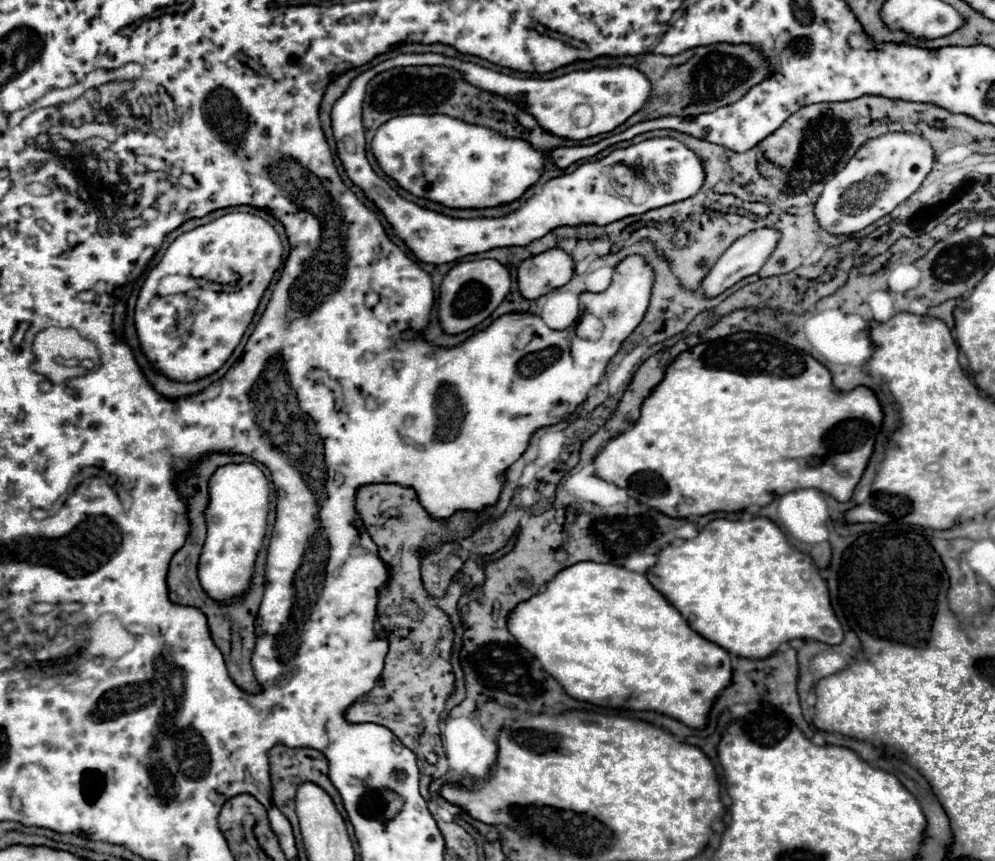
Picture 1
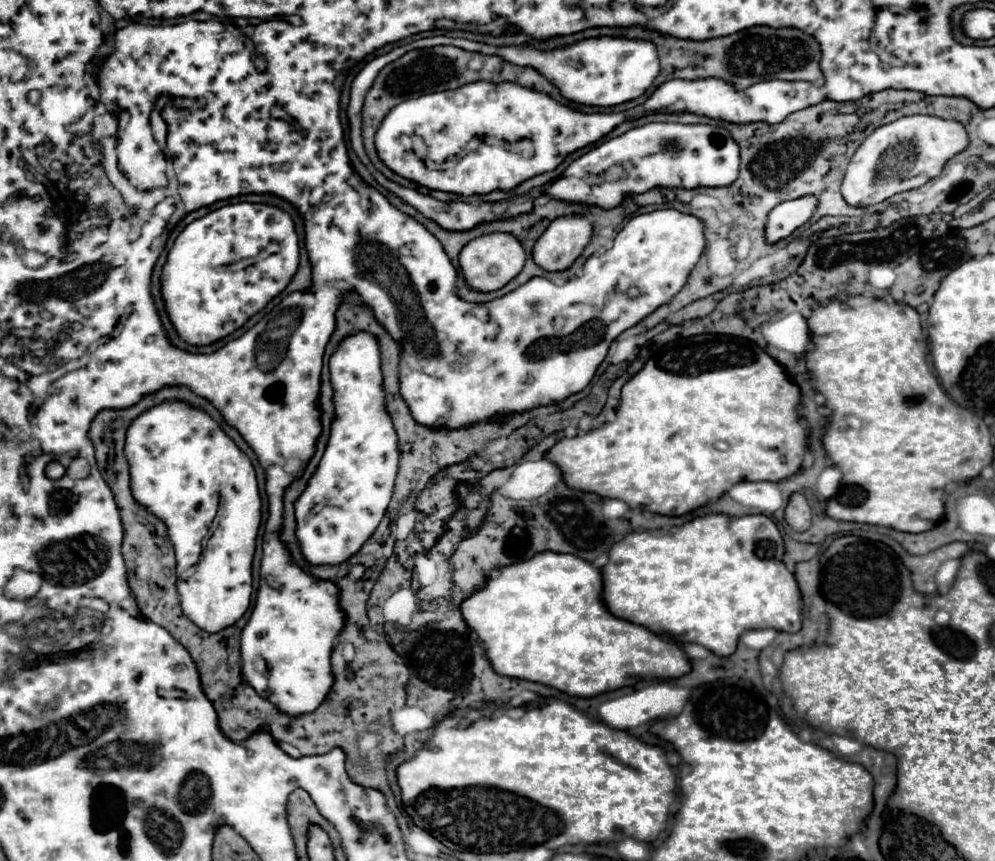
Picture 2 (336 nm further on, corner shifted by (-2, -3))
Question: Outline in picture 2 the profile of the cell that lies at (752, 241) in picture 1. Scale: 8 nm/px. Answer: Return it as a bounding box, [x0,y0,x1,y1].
[766,195,818,243]

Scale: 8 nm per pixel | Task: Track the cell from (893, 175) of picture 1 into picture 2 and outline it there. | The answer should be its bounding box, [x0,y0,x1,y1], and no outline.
[842,115,968,207]

